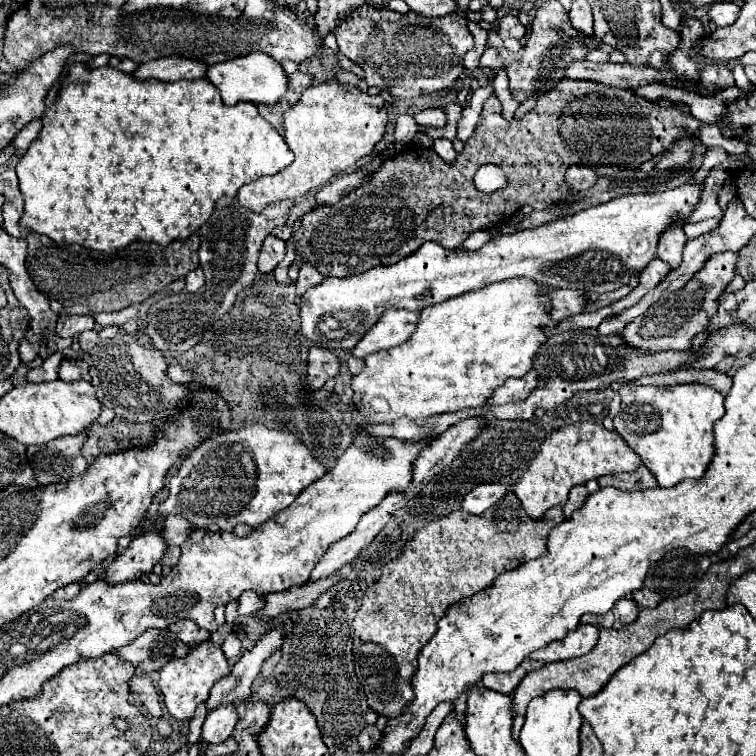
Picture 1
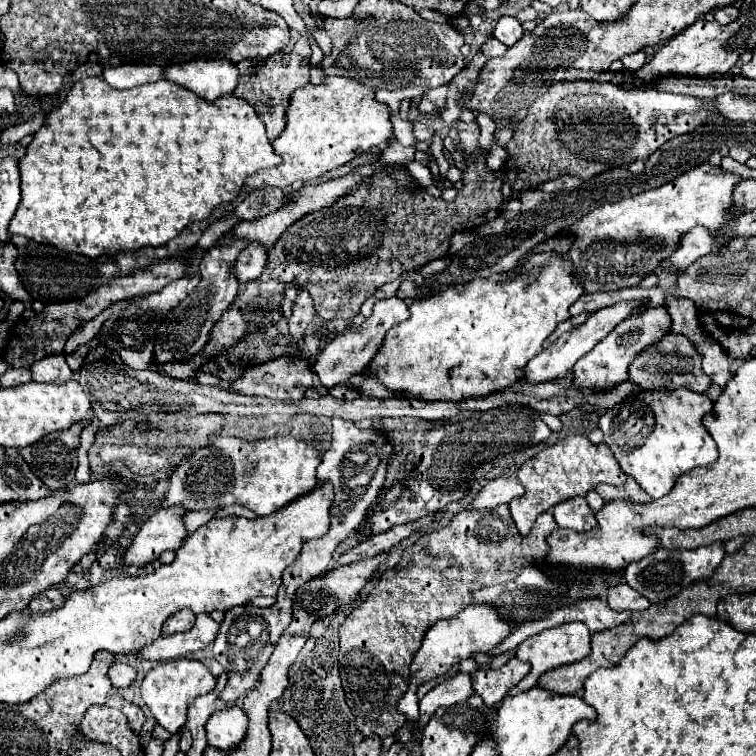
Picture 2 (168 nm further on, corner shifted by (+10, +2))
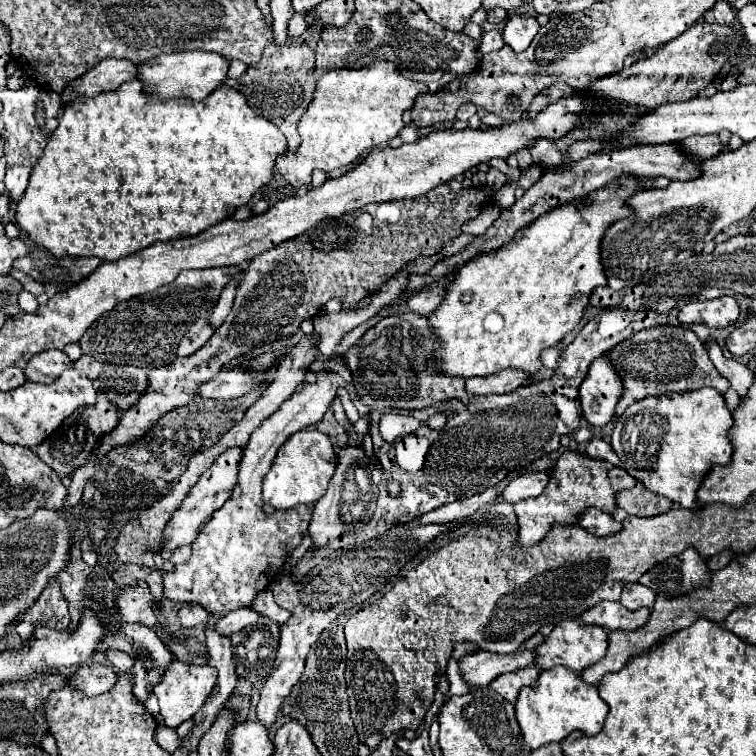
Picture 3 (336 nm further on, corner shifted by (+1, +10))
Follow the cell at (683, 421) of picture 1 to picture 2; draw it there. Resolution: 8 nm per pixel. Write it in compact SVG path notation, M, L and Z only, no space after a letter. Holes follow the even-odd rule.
M686 387L673 391L646 390L629 395L623 401L608 408L600 416L598 426L620 468L636 478L654 500L668 494L680 474L716 460L716 444L702 426L702 416L712 412L712 400L706 394Z

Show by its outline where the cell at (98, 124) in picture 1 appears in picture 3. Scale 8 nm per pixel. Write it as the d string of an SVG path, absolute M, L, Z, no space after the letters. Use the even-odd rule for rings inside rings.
M129 80L113 92L97 94L95 98L79 98L75 104L63 108L63 112L59 116L59 128L51 134L43 156L39 158L39 162L31 170L29 186L27 186L25 194L21 196L21 200L17 202L15 220L17 220L19 228L25 232L25 236L29 236L35 244L47 248L55 258L95 256L103 262L113 262L113 260L119 260L127 254L139 252L155 242L167 242L173 238L195 236L195 234L207 230L209 226L233 216L239 206L249 204L249 200L263 186L269 184L269 180L273 178L275 160L279 156L283 156L285 152L287 152L287 142L285 142L285 136L281 134L281 130L275 124L267 122L263 116L257 116L251 110L251 106L247 104L245 96L229 86L217 86L217 90L213 90L211 96L205 98L205 102L181 100L181 98L157 100L157 98L151 98L147 94L145 96L141 94L141 82Z

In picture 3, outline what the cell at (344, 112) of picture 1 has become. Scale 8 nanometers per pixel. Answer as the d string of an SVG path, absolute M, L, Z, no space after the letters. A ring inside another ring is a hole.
M375 62L375 64L359 68L359 70L343 68L343 70L331 70L331 72L323 74L317 82L317 90L315 90L311 108L307 108L307 112L303 114L303 118L299 122L299 134L301 134L303 142L295 154L287 152L283 158L279 158L275 172L281 174L295 190L299 190L303 186L311 186L311 172L317 168L323 172L331 172L339 166L357 162L357 158L361 158L363 154L367 154L375 148L385 146L391 138L395 138L399 134L399 130L405 126L403 112L413 110L417 96L425 94L425 92L427 92L427 84L403 78L399 74L399 70L395 66L391 66L391 62Z

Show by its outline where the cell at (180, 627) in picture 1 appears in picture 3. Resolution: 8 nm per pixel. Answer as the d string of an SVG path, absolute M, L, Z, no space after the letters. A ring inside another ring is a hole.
M183 604L179 608L179 622L185 628L201 626L201 624L207 622L207 618L209 618L209 612L199 604Z

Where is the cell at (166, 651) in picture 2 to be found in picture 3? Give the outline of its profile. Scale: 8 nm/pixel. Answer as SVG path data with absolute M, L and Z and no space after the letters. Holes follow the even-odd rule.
M239 608L239 610L233 610L231 614L227 614L225 618L221 618L221 622L217 624L219 628L219 634L235 634L247 626L255 626L255 622L259 620L259 612L253 610L253 608Z

